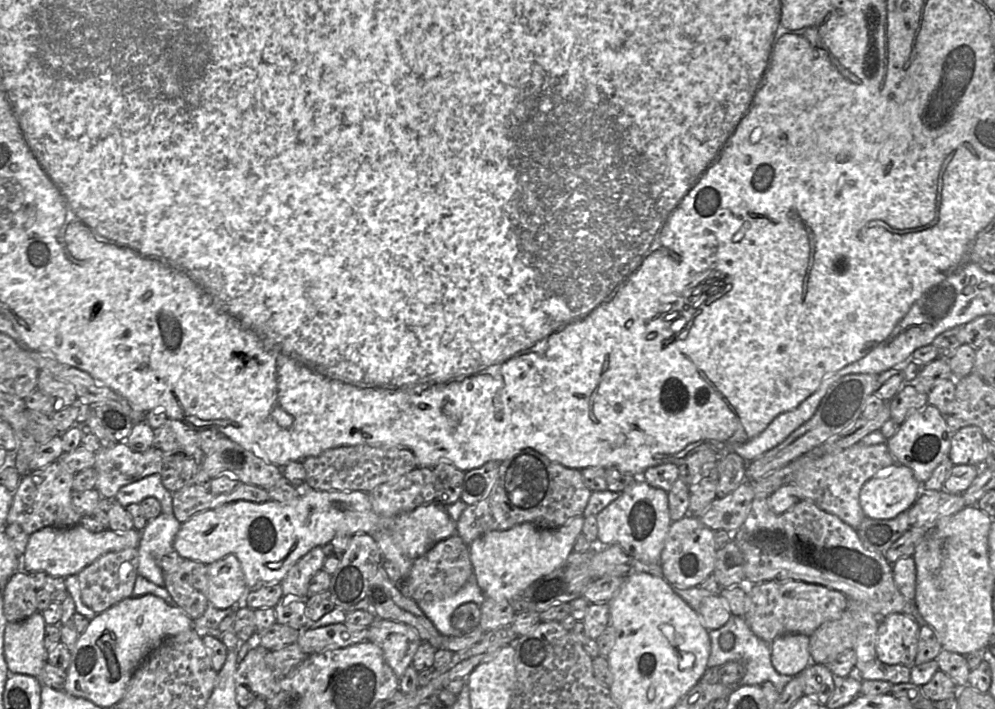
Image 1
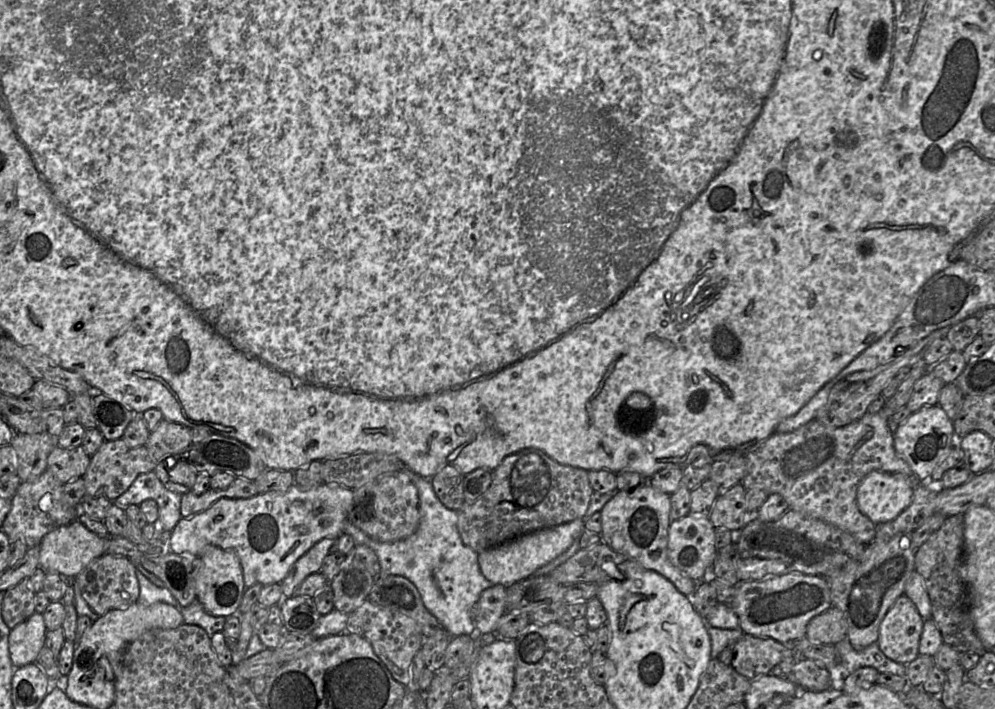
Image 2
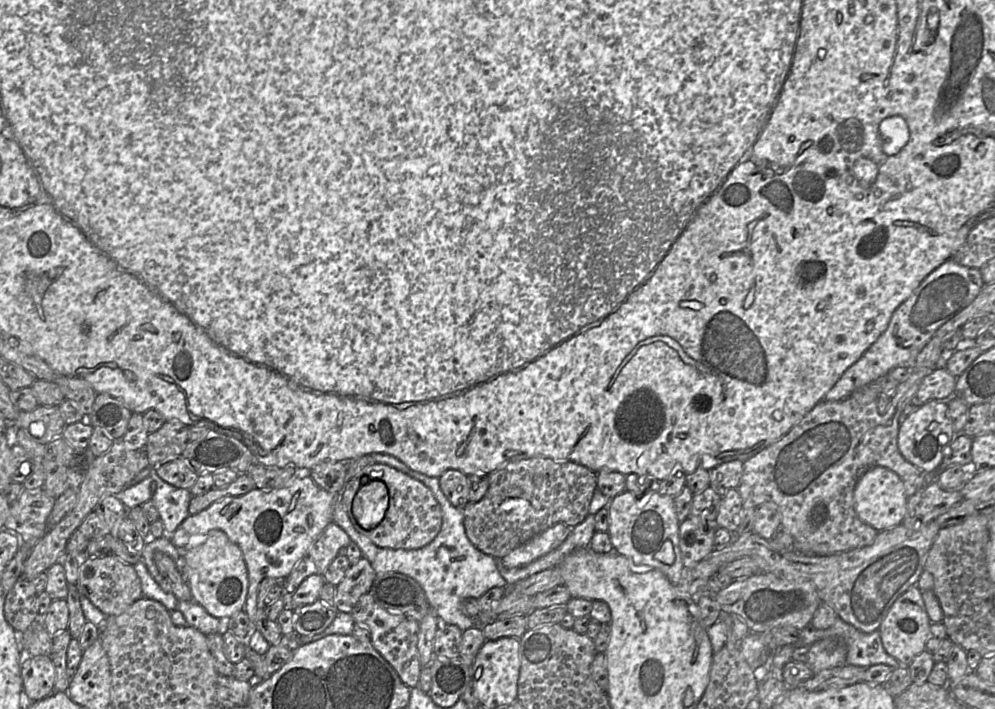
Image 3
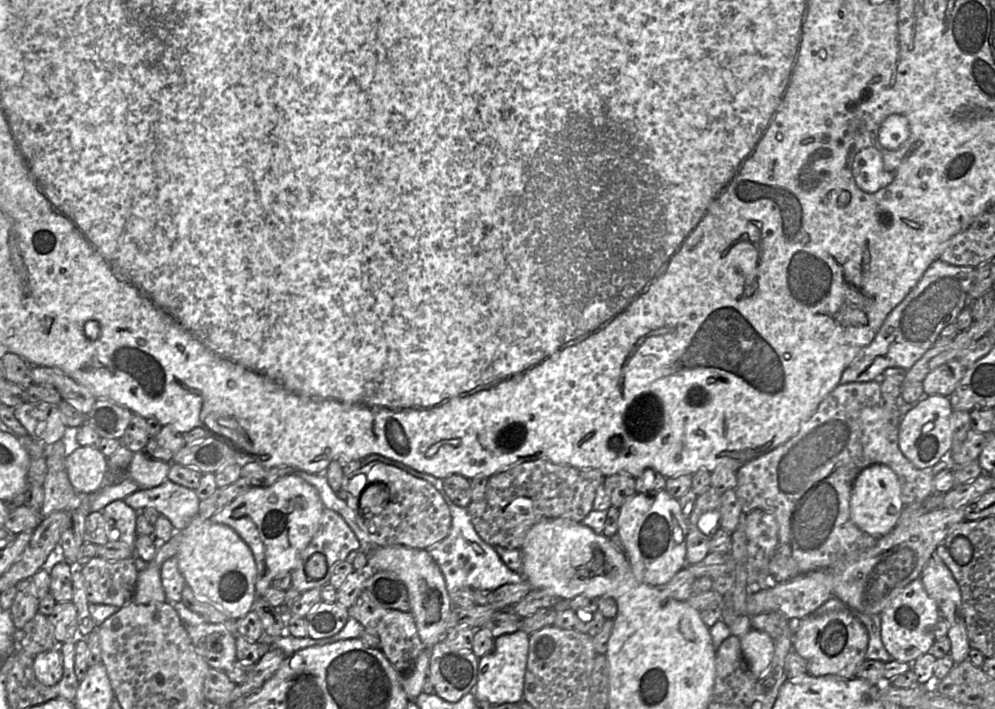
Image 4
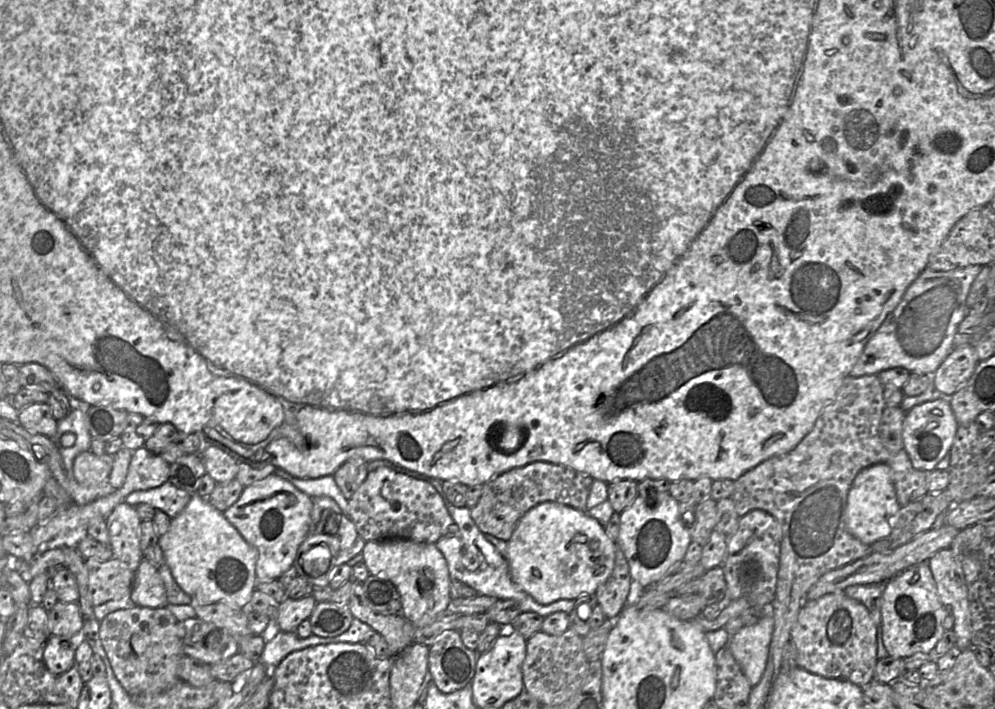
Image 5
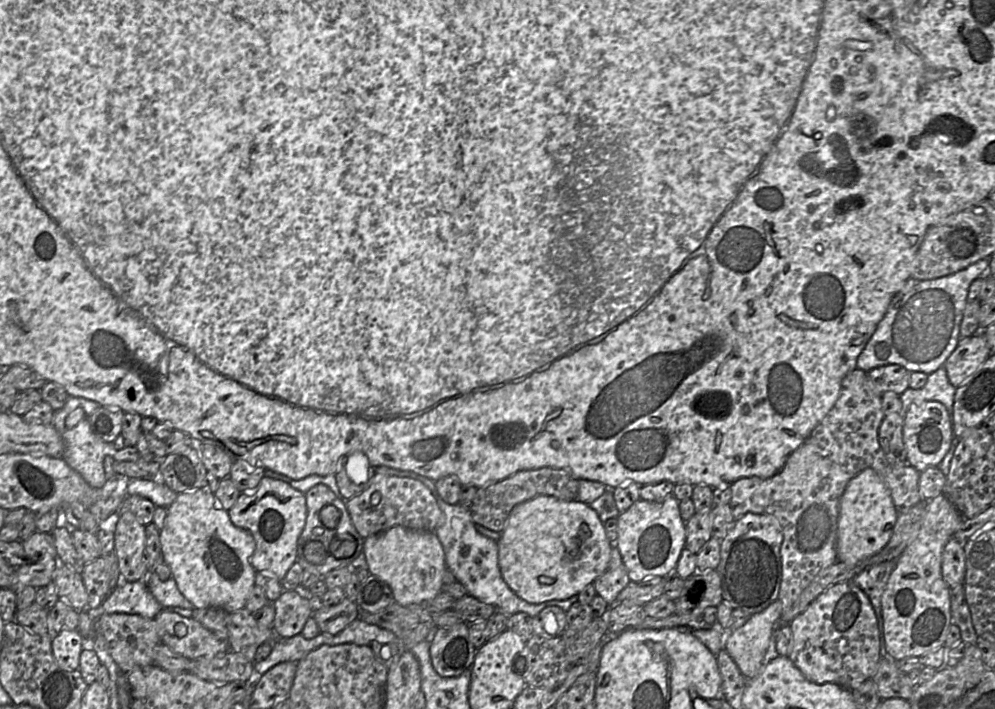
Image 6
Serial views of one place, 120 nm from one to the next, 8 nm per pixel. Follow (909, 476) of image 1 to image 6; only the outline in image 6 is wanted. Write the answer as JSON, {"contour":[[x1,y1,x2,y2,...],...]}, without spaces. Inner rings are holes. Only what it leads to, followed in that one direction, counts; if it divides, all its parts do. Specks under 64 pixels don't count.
{"contour":[[872,468,858,473,847,484,840,500,837,559,849,566,870,558,889,542,899,513,884,480]]}

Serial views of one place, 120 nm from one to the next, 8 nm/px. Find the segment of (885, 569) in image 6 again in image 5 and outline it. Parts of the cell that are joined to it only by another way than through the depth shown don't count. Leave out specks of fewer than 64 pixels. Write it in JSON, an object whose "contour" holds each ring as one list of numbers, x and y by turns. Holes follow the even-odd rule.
{"contour":[[873,583,867,585,853,585,844,590,845,595,849,598,857,600,863,604,877,630,877,658,882,659,889,657,887,650,884,647,882,638,882,621,881,621,881,605,882,595,885,590,886,583]]}

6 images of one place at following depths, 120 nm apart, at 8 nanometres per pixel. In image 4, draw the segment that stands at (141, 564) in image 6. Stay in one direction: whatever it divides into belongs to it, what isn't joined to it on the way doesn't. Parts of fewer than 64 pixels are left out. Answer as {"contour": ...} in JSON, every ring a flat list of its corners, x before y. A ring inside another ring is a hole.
{"contour":[[115,500,101,512,107,523,109,540,123,542,133,549,137,537,137,511,129,507,124,500]]}

